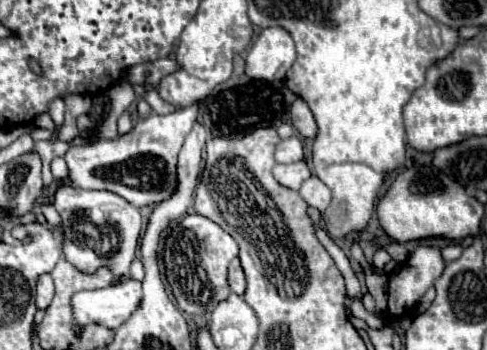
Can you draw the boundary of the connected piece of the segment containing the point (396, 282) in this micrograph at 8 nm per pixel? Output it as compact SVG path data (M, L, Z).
M418 245L402 269L394 271L388 281L388 315L404 315L408 307L426 293L442 275L446 263L442 251L432 245Z

